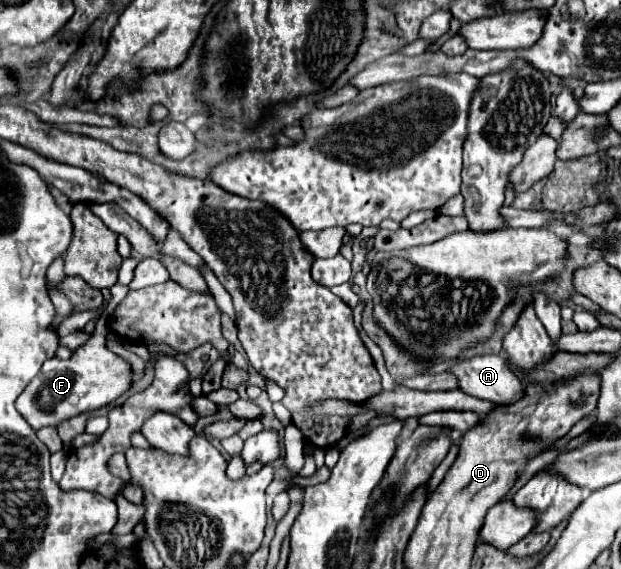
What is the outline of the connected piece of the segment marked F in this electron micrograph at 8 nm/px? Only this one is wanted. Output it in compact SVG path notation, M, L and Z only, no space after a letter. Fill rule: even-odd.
M115 284L110 290L112 298L97 321L91 339L85 345L73 349L73 355L69 359L47 359L41 367L41 373L17 397L17 411L31 423L33 429L41 429L45 425L59 425L61 421L71 419L79 413L107 407L131 389L133 369L129 361L111 353L106 347L109 317L128 291L128 286Z

